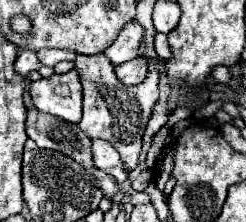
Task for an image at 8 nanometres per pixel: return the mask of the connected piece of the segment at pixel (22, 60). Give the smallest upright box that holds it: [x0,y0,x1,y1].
[16,50,42,76]

